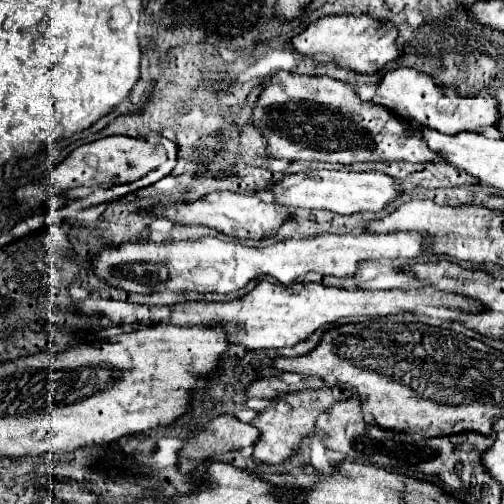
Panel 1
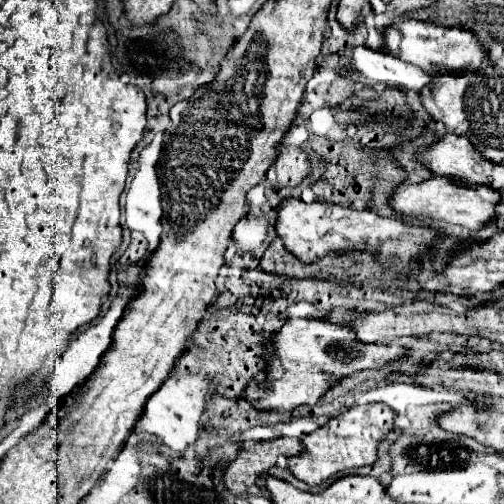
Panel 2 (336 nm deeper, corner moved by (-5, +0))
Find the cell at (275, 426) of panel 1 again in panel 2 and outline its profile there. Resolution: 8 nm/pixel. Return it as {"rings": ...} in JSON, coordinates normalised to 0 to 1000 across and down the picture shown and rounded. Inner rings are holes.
{"rings":[[[720,802],[681,813],[673,825],[657,829],[645,845],[605,861],[597,869],[601,897],[593,905],[569,909],[569,929],[589,952],[629,964],[645,956],[657,940],[740,921],[748,913],[748,877],[780,849],[780,813],[768,802]]]}

